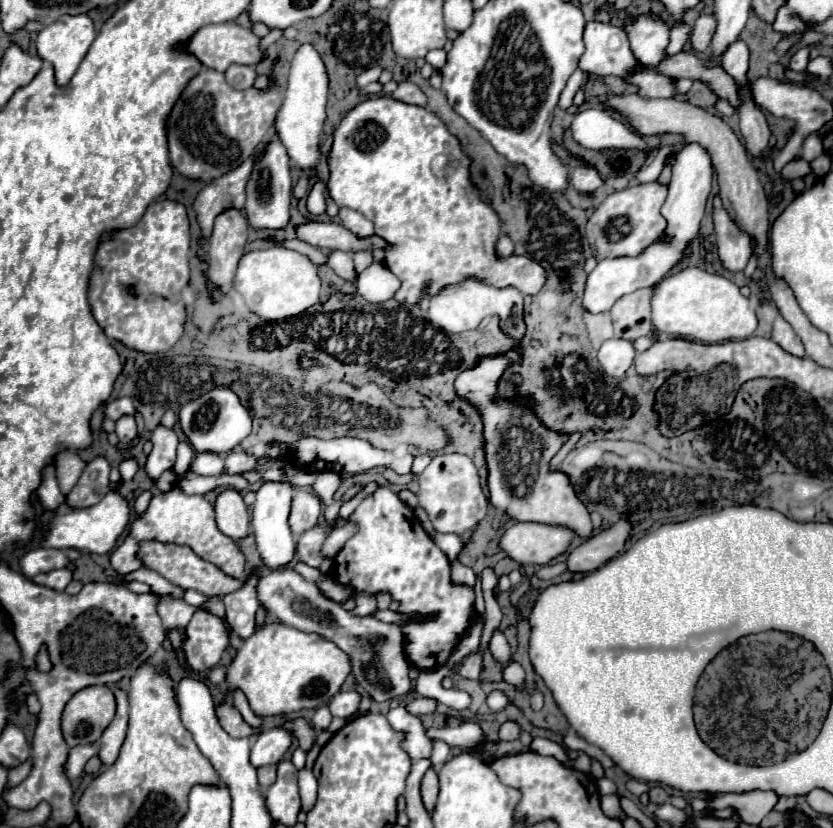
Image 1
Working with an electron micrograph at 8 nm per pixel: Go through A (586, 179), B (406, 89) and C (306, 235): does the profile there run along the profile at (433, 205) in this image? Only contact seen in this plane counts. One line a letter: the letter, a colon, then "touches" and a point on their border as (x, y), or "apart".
A: apart
B: touches (406, 102)
C: touches (383, 240)

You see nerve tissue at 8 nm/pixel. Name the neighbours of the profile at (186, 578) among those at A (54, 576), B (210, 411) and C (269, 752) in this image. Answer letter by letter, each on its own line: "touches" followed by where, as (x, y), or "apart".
A: apart
B: apart
C: apart

